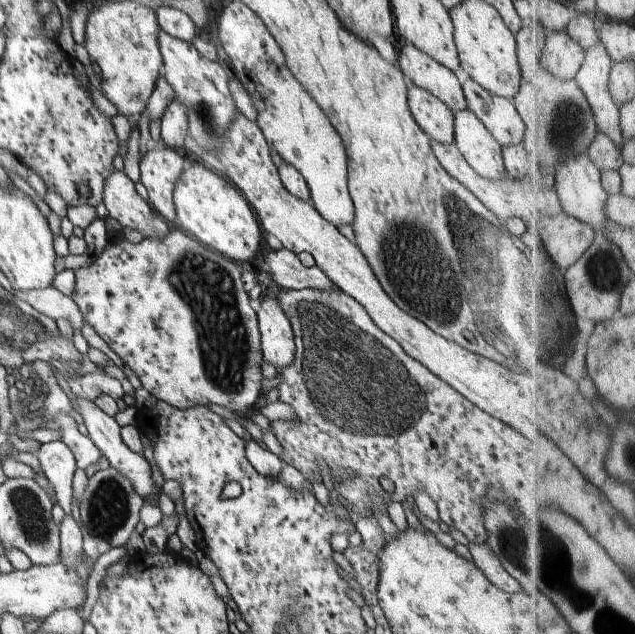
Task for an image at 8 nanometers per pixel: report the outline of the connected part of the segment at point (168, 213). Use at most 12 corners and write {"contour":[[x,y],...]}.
{"contour":[[151,144],[140,157],[148,203],[173,221],[173,192],[187,163],[175,148]]}

